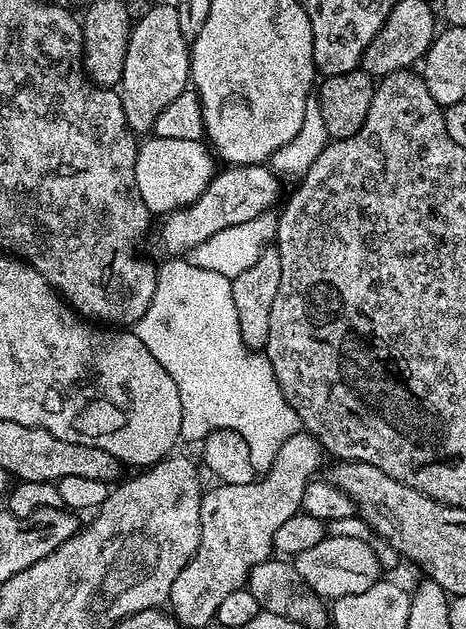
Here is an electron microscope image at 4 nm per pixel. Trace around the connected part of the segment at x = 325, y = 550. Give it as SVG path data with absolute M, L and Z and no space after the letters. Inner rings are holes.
M327 535L322 541L315 543L315 547L296 554L295 564L299 575L303 575L303 583L307 583L307 587L311 587L311 591L318 593L322 599L336 599L343 595L359 595L363 591L367 591L367 587L375 587L375 583L382 580L383 577L381 561L377 558L376 551L360 535L352 537Z

